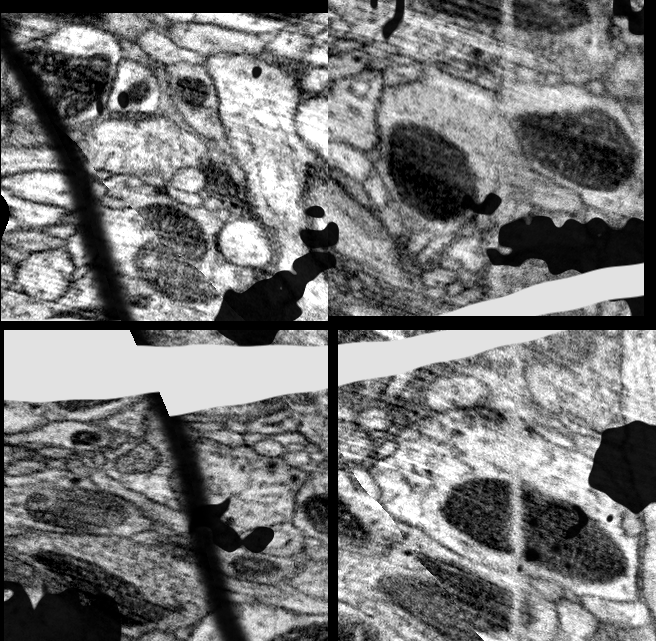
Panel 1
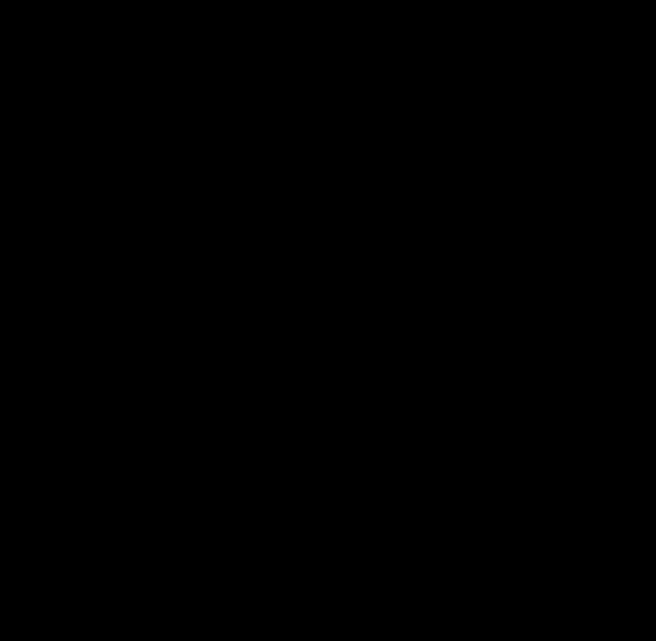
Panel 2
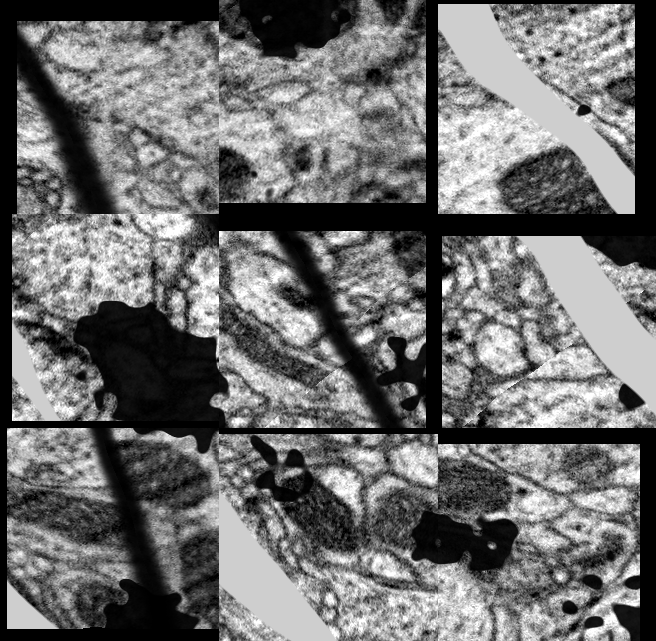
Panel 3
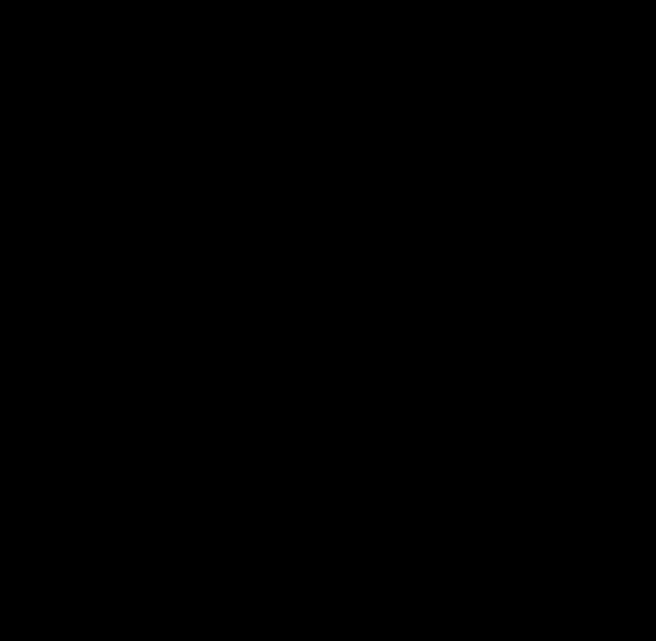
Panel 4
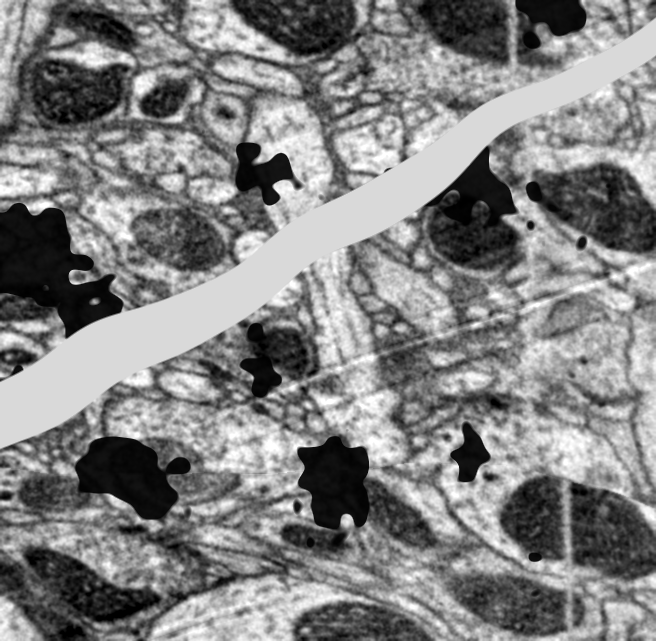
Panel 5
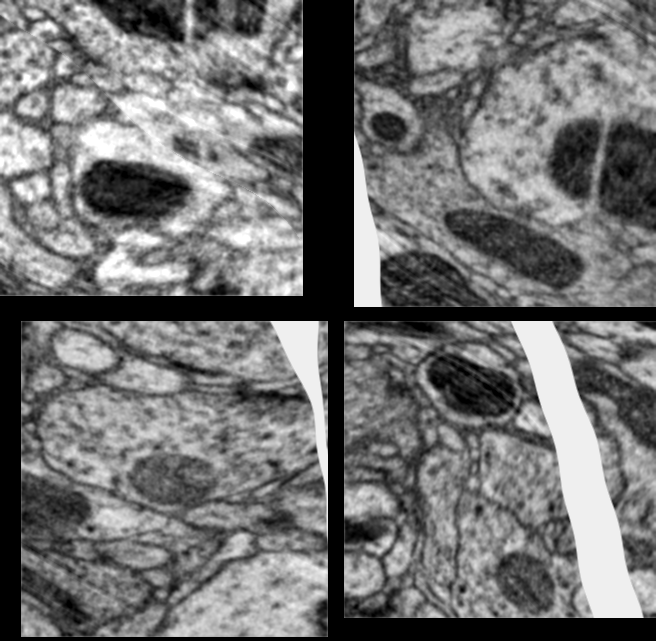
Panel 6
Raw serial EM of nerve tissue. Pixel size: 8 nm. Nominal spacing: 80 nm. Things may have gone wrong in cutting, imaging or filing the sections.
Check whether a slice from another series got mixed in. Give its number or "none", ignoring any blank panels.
none

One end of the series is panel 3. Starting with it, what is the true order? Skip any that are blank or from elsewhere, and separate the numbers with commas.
3, 6, 1, 5

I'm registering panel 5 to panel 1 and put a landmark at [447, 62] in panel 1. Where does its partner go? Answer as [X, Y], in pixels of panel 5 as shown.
[458, 104]

